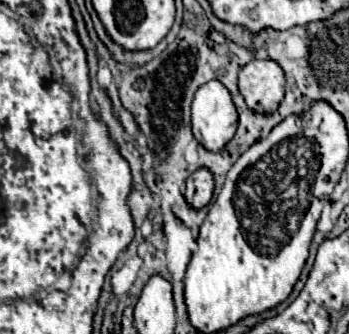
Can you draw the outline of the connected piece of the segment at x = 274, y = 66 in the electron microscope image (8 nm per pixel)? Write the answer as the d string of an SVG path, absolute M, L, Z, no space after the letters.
M253 59L239 71L239 91L257 113L273 113L285 95L285 73L273 59Z

